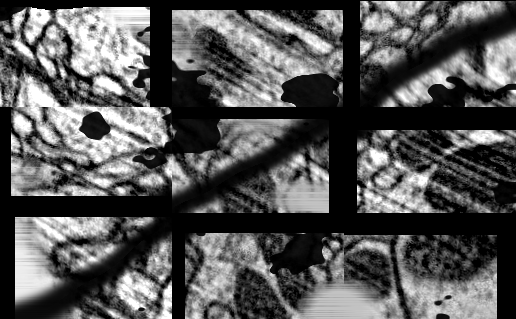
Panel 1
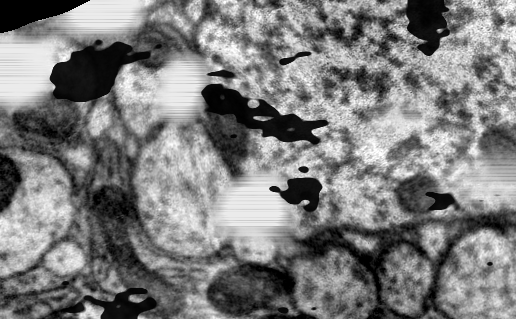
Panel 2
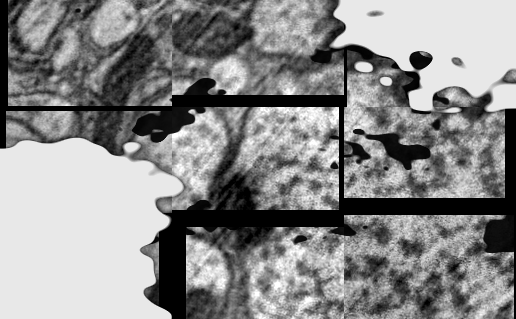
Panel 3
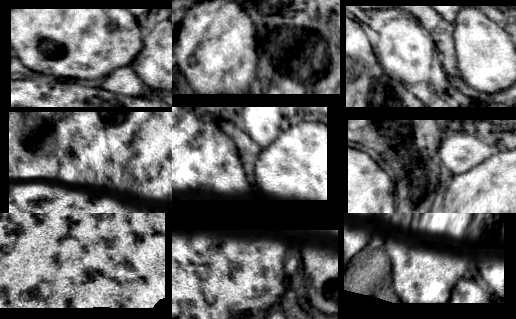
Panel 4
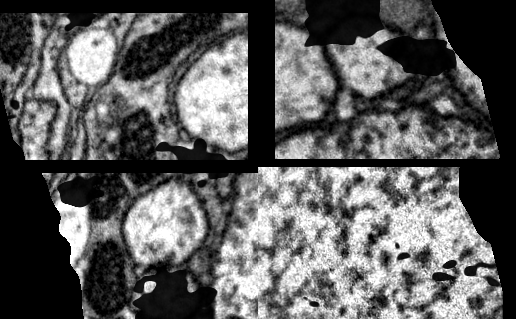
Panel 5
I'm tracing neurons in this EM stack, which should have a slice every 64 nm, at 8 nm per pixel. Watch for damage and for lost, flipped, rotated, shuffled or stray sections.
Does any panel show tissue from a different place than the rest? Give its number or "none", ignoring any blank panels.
1

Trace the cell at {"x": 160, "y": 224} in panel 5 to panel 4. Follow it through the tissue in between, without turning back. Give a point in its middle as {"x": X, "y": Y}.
{"x": 214, "y": 44}

